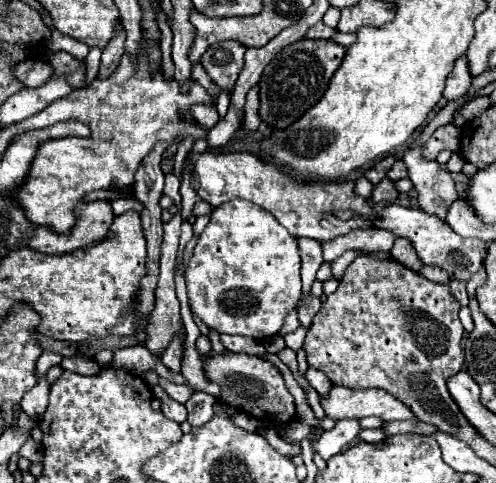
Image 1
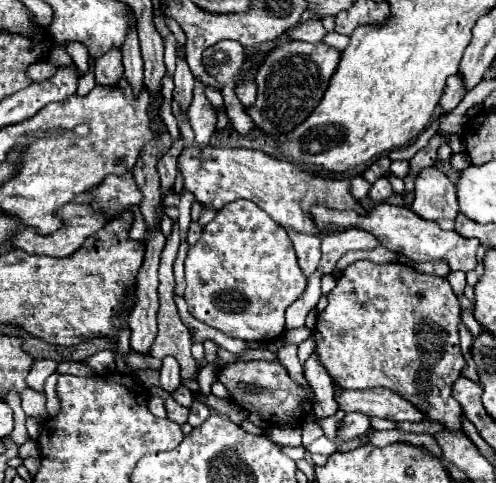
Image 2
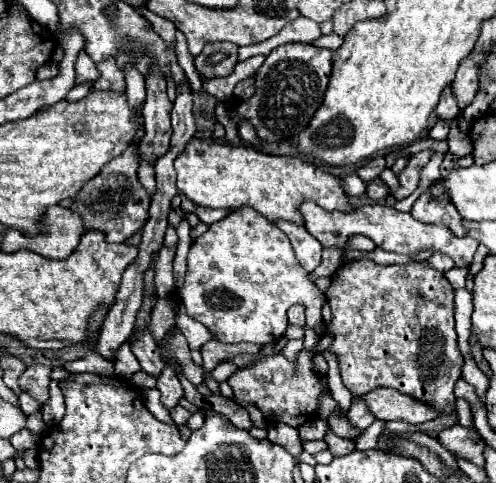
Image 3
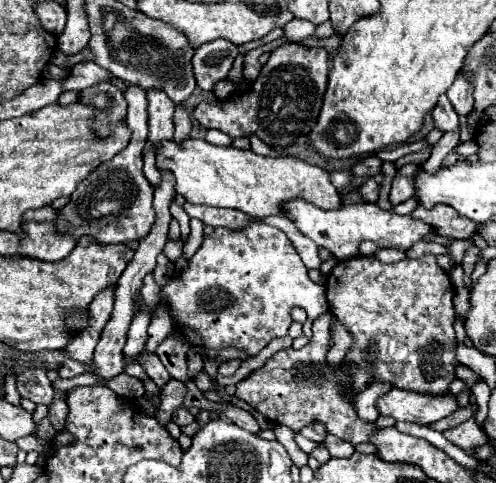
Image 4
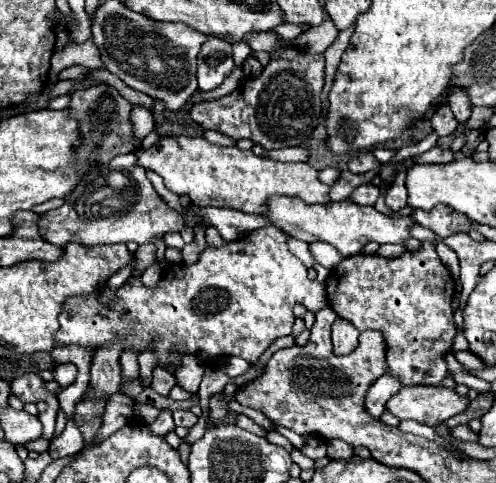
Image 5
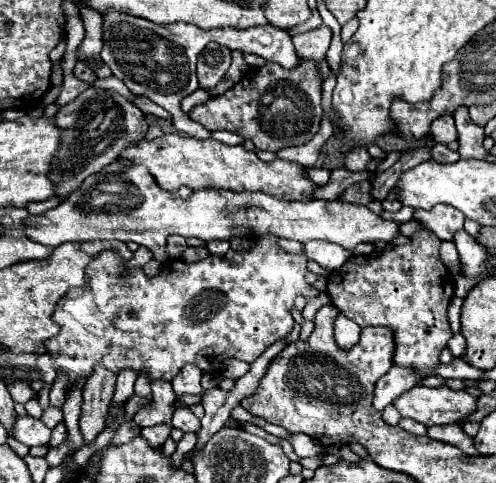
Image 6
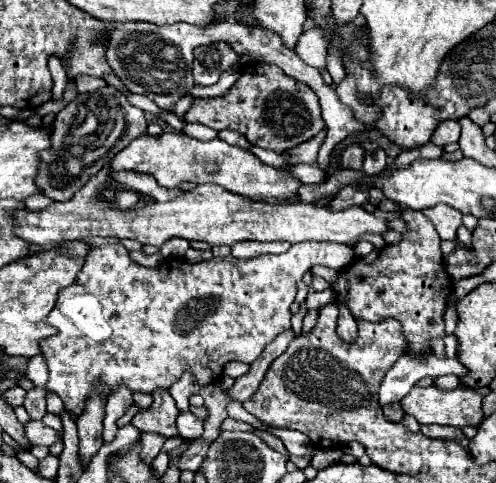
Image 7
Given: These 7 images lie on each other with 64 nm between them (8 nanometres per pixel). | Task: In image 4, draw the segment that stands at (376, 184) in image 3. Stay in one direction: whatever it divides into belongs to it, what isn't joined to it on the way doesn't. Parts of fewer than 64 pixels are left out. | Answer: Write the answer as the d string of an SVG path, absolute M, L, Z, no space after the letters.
M368 178L368 180L362 184L362 188L360 188L358 192L362 194L362 198L364 198L366 202L376 202L376 200L378 200L380 186L378 186L378 182L376 182L374 178Z

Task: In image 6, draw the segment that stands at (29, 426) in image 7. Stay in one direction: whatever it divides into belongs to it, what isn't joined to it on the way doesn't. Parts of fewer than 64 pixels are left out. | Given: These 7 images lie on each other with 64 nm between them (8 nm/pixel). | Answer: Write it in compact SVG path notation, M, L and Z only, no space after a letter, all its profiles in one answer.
M24 414L24 416L16 416L16 428L12 428L10 436L26 446L42 446L48 444L50 430L42 424L42 420Z

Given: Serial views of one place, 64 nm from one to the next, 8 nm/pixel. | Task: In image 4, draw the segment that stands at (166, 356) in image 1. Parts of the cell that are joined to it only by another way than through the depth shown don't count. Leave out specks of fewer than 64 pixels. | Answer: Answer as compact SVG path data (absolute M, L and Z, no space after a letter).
M170 378L170 380L162 386L162 390L160 390L160 410L158 410L158 414L156 414L156 418L158 418L158 422L160 422L162 426L172 418L174 410L182 406L184 394L186 394L186 388L184 388L184 384L178 382L176 378Z

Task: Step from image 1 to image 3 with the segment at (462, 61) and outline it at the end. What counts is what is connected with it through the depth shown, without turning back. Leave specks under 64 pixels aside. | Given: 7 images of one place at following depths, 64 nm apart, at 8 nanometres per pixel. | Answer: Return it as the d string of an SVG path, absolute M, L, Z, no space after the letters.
M448 84L448 88L444 88L442 92L442 98L436 106L436 114L440 118L446 118L446 120L452 120L456 118L458 114L458 104L456 104L456 96L452 96L452 84Z

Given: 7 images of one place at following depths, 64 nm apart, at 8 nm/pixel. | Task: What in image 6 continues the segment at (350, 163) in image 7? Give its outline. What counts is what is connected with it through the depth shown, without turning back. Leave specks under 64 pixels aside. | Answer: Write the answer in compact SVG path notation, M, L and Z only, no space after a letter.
M354 148L346 154L346 168L352 170L352 172L360 172L360 170L366 170L368 164L372 162L372 156L368 154L366 148Z

